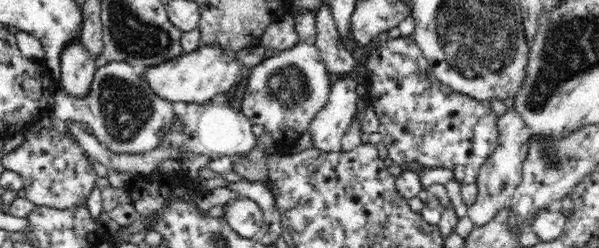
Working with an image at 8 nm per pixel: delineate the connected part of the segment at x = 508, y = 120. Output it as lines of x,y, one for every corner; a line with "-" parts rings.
513,98
504,100
505,110
497,118
498,135
500,145
482,166
477,177
476,187
478,192
474,202
468,207
468,218
474,227
482,227
497,218
497,215
510,206
511,198
517,190
518,184
522,182
522,164
526,158
526,150
530,129
526,128
524,117
516,111

